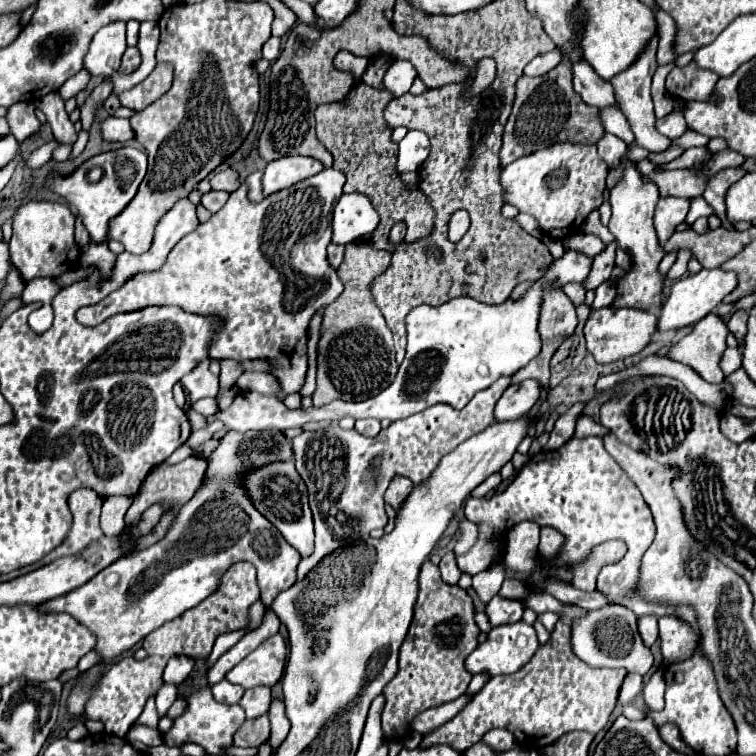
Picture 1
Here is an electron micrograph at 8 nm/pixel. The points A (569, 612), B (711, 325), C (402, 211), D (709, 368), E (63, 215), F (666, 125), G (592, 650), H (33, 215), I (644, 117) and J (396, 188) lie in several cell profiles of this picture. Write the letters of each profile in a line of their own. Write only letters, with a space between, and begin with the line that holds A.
A
B D
C J
E H
F
G
I

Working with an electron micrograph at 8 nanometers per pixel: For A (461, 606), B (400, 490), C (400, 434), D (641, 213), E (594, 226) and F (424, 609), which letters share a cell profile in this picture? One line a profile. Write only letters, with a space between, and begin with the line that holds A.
A F
B
C
D
E

